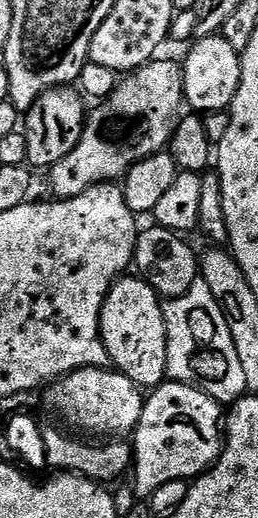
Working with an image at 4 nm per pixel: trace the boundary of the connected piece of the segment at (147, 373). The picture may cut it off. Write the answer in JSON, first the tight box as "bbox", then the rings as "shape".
{"bbox":[101,274,167,390],"shape":[[[126,274],[113,283],[101,311],[101,341],[109,355],[112,367],[122,372],[142,390],[152,390],[167,380],[167,326],[162,297],[147,281],[133,274]]]}

